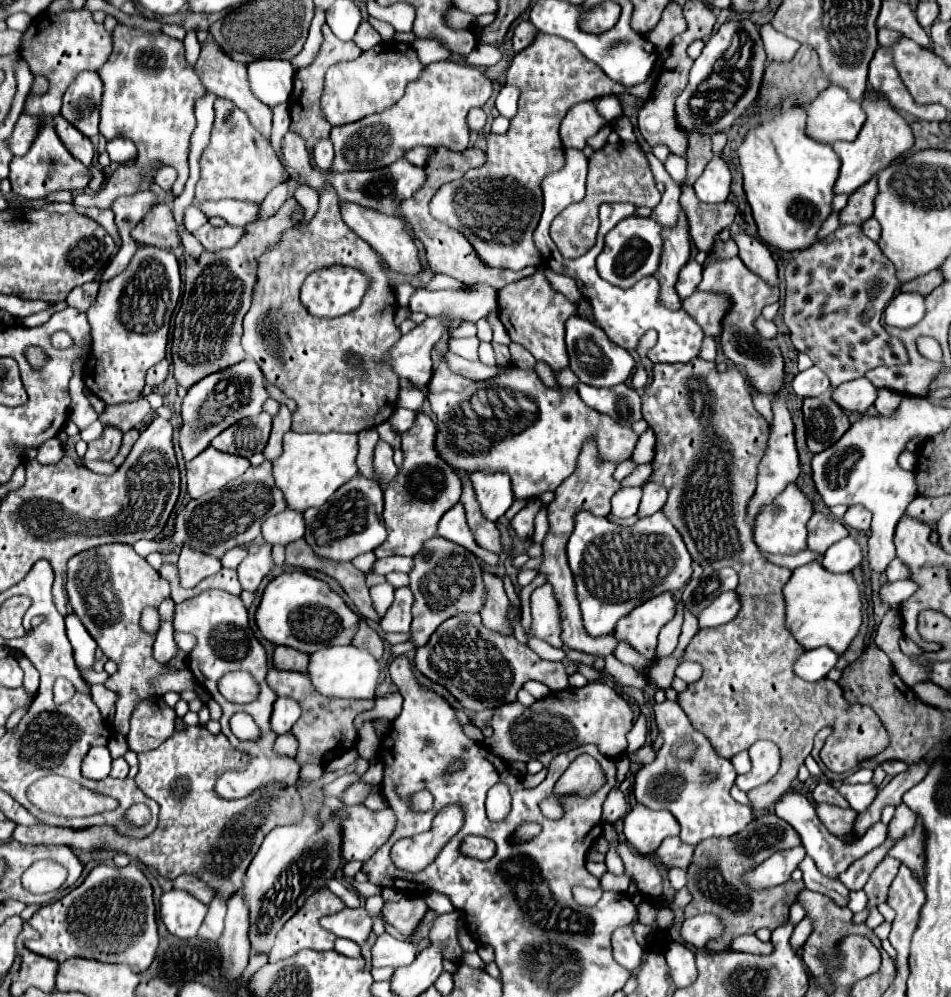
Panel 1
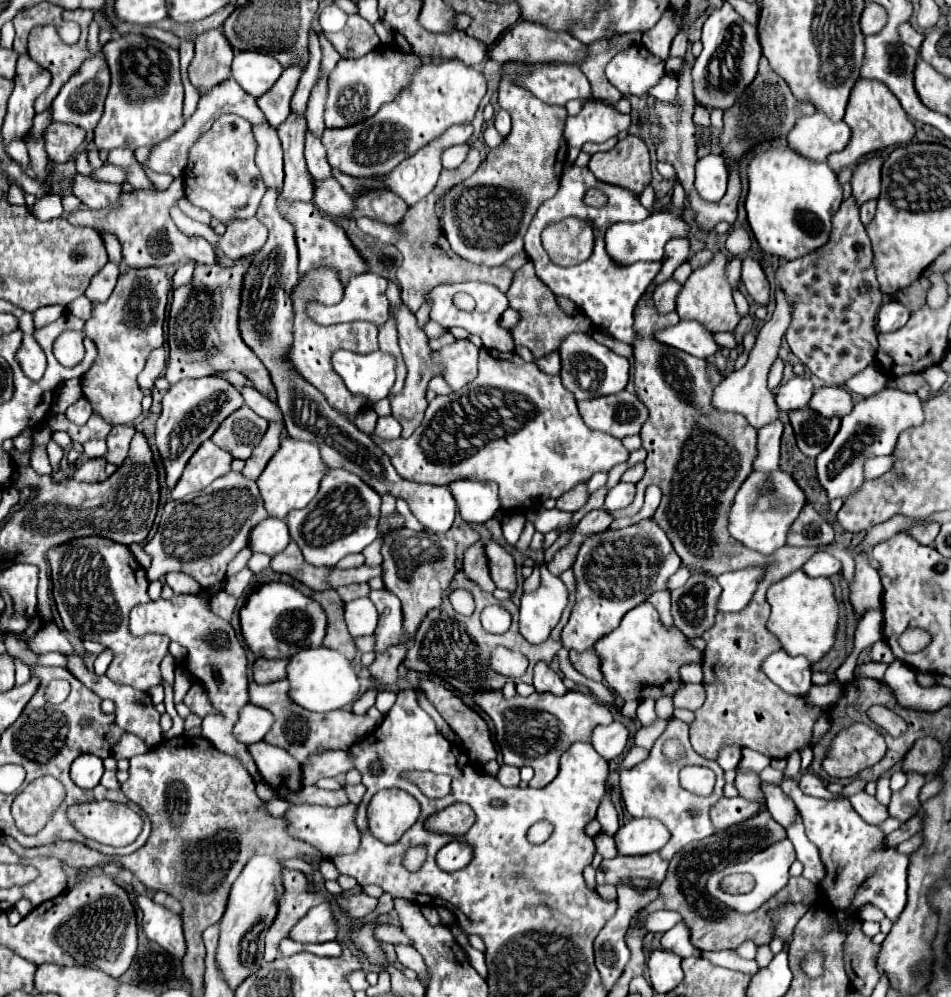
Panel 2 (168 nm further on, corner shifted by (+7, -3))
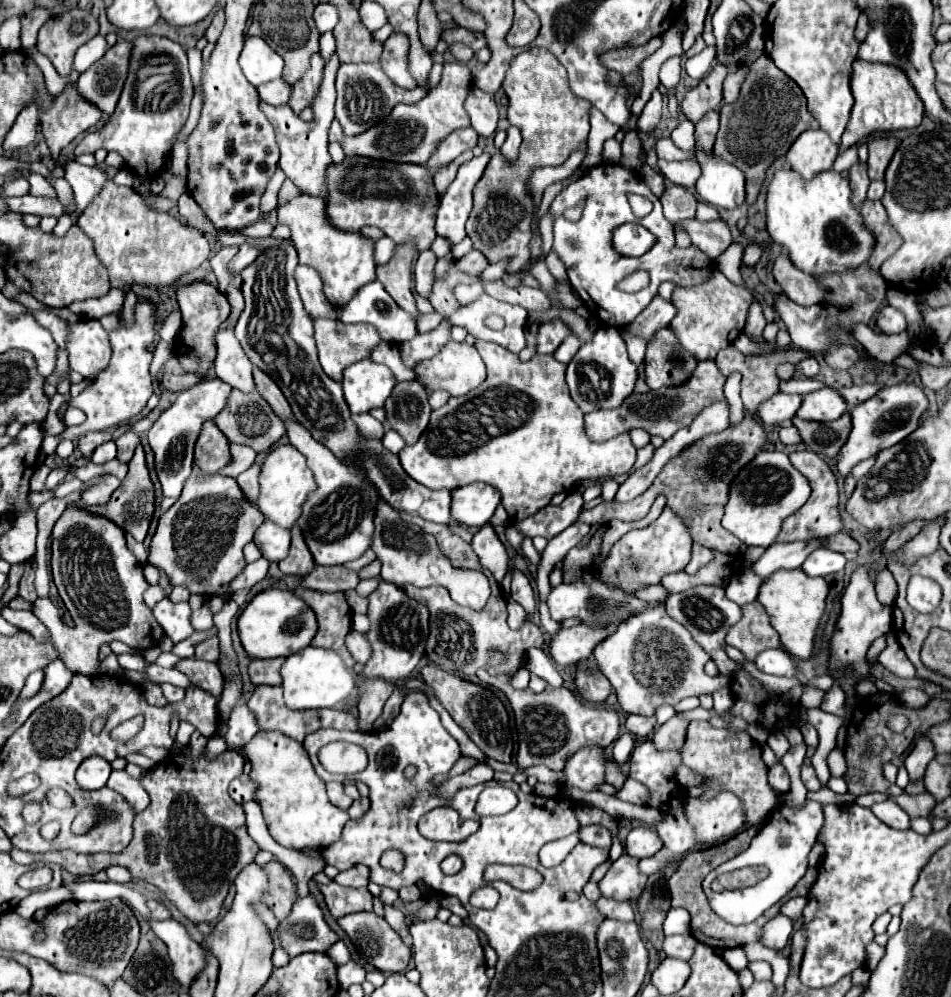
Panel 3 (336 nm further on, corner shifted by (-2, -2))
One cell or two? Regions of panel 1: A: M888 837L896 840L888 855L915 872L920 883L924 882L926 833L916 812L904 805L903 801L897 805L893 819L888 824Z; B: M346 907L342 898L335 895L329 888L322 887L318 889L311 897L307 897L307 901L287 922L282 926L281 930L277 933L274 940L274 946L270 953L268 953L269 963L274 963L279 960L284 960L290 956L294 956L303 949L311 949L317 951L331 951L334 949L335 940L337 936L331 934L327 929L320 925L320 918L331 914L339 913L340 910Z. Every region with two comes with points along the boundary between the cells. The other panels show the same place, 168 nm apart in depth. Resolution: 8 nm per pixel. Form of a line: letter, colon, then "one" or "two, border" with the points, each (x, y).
A: two, border (919, 820), (909, 833), (906, 833), (896, 841)
B: one

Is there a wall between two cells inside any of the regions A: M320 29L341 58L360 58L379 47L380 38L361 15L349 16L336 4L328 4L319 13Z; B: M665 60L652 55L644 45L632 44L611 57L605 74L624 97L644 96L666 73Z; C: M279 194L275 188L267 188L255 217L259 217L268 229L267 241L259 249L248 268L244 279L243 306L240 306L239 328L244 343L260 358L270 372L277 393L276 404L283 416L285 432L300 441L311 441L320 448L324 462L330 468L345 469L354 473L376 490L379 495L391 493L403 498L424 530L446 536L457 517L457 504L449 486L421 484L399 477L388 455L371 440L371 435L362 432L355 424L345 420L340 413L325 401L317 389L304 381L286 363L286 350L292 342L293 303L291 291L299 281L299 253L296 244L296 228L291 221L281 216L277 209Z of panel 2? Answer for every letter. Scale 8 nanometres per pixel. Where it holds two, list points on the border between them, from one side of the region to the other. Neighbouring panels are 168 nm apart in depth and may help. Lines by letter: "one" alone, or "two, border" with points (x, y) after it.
A: two, border (349, 16), (341, 30), (326, 34)
B: one
C: one

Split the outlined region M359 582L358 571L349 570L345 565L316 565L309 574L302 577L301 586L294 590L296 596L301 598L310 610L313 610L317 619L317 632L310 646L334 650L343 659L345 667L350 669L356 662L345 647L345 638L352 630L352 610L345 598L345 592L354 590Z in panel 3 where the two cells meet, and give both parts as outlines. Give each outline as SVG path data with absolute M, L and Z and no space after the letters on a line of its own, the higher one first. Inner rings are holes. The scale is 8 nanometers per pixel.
M316 565L316 568L302 577L300 585L316 592L345 593L354 590L359 582L358 571L349 570L345 565Z
M301 586L294 590L294 593L309 606L310 610L313 610L317 619L317 632L311 640L310 646L334 650L343 659L345 667L352 669L356 662L345 647L345 638L352 630L352 610L345 598L345 593L316 592Z

